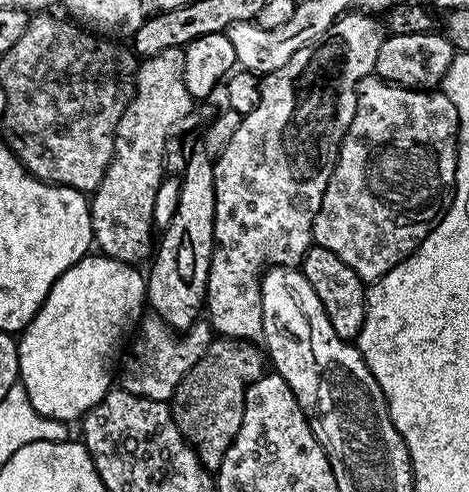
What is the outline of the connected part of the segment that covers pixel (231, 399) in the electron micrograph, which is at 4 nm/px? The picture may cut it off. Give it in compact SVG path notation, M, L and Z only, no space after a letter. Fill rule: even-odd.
M212 338L209 349L201 357L201 361L197 361L197 365L193 365L193 369L189 369L189 373L185 373L185 377L181 377L177 389L171 394L169 406L173 421L179 432L183 434L183 440L197 453L201 465L206 471L218 472L221 461L225 461L225 453L229 453L229 445L233 445L233 441L237 437L237 429L241 429L247 388L258 381L260 375L264 374L264 352L260 348L258 351L255 347L258 346L254 342L242 339Z

